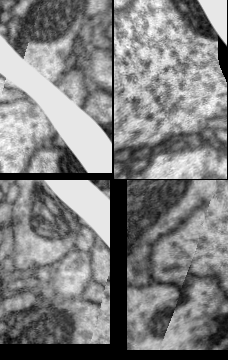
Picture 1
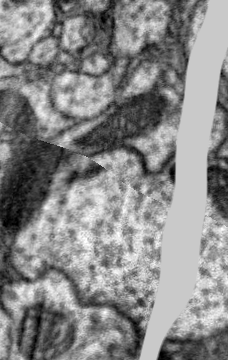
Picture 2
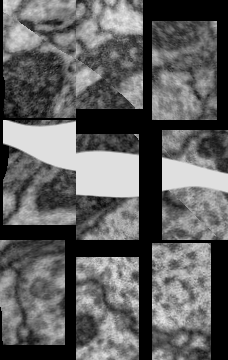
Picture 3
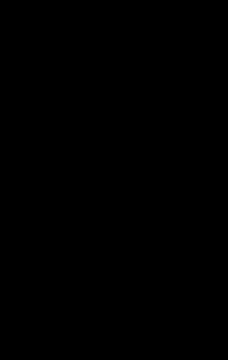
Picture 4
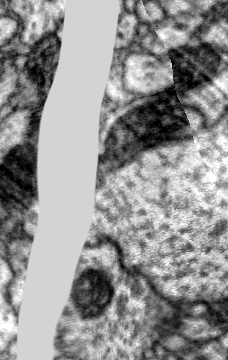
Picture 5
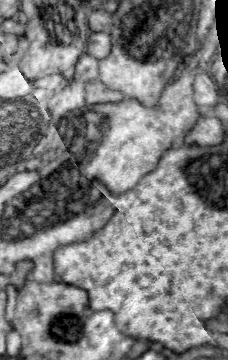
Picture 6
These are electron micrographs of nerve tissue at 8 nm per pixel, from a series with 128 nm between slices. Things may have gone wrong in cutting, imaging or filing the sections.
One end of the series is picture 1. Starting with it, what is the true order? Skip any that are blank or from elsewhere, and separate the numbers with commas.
1, 6, 3, 5, 2

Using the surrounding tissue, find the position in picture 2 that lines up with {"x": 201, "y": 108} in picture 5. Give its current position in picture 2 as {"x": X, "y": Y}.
{"x": 138, "y": 160}

